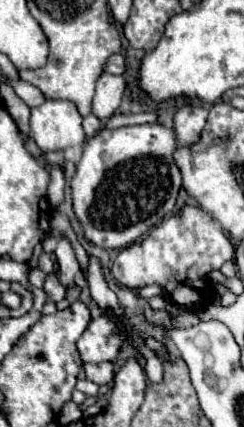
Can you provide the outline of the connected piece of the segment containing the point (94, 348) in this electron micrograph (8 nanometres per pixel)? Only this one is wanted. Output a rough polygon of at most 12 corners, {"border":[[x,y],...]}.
{"border":[[106,314],[76,346],[82,362],[114,360],[120,336]]}

